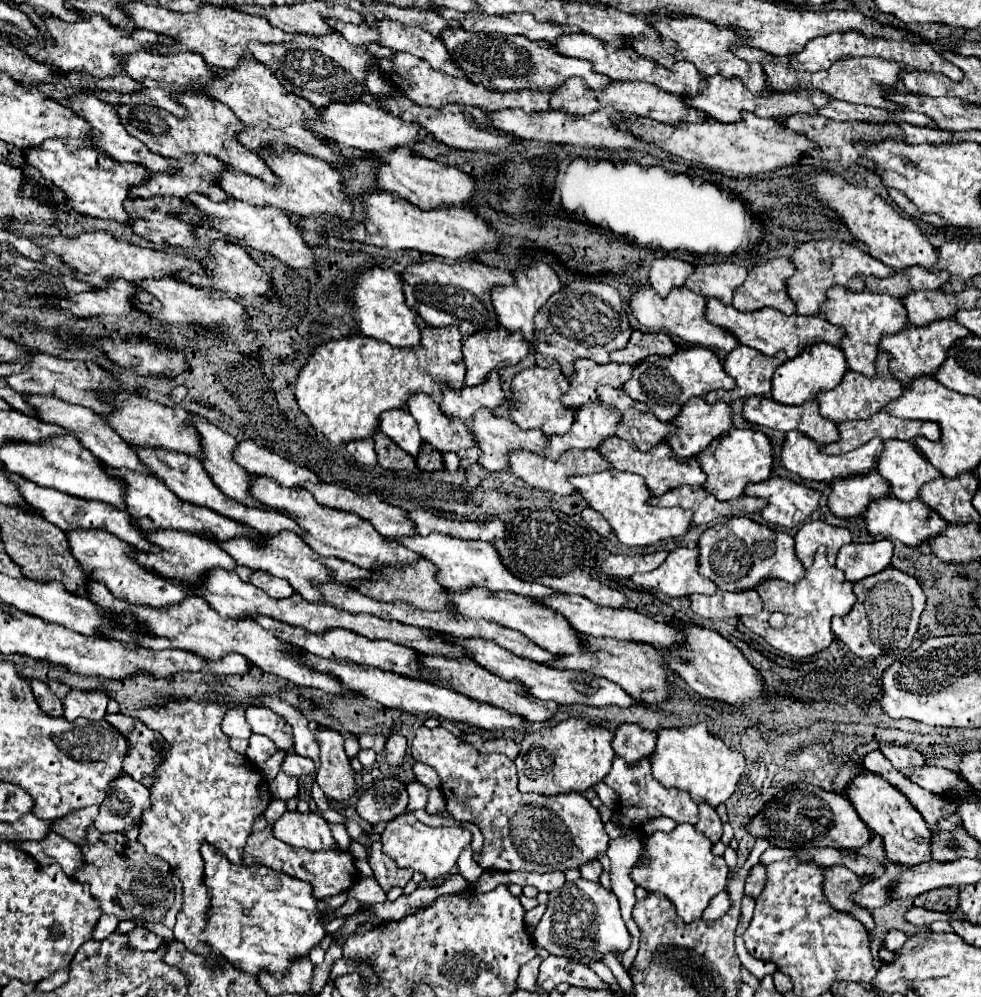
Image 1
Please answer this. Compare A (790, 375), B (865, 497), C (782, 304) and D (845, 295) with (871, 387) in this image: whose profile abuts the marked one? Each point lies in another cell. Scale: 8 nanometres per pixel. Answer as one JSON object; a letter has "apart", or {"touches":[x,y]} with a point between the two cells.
{"A":{"touches":[834,387]},"B":"apart","C":"apart","D":{"touches":[876,368]}}

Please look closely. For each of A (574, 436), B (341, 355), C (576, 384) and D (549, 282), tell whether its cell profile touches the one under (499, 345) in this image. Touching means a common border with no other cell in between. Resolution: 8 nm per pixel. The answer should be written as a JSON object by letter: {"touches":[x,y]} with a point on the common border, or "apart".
{"A":"apart","B":{"touches":[463,362]},"C":"apart","D":{"touches":[517,332]}}

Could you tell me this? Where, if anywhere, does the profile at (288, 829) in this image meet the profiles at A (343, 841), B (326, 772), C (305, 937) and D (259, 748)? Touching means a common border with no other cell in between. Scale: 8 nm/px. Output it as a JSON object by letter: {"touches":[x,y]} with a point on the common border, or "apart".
{"A":{"touches":[333,837]},"B":"apart","C":"apart","D":"apart"}

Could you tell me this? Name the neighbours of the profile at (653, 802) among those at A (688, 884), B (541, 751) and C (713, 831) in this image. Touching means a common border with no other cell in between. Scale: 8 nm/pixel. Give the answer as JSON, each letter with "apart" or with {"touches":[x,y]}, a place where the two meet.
{"A":{"touches":[686,822]},"B":{"touches":[610,769]},"C":{"touches":[698,815]}}

